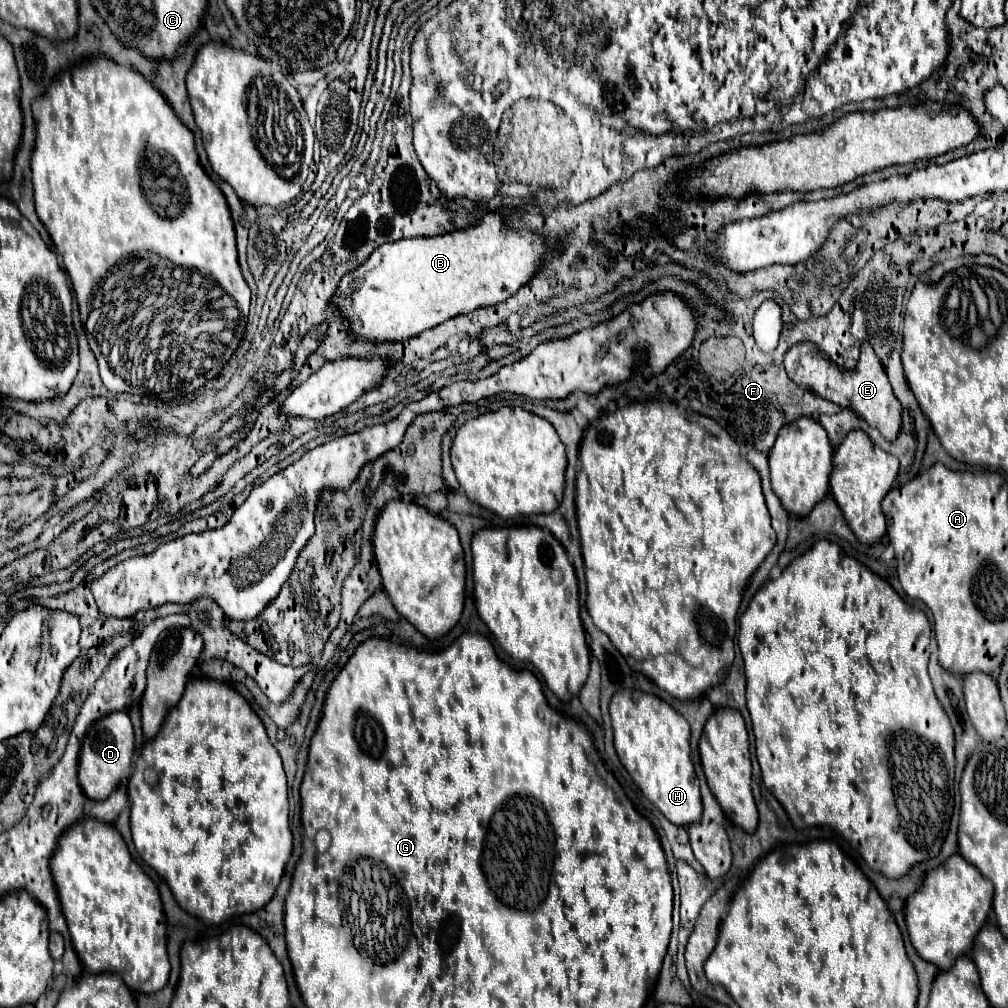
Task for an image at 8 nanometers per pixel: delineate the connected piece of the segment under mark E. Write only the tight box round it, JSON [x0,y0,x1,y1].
[785,343,901,441]

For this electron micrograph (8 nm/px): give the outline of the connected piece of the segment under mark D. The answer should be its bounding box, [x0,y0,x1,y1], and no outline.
[79,711,135,801]

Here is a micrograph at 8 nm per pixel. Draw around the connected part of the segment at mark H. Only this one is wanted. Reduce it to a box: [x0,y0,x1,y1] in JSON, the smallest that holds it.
[609,691,703,827]

